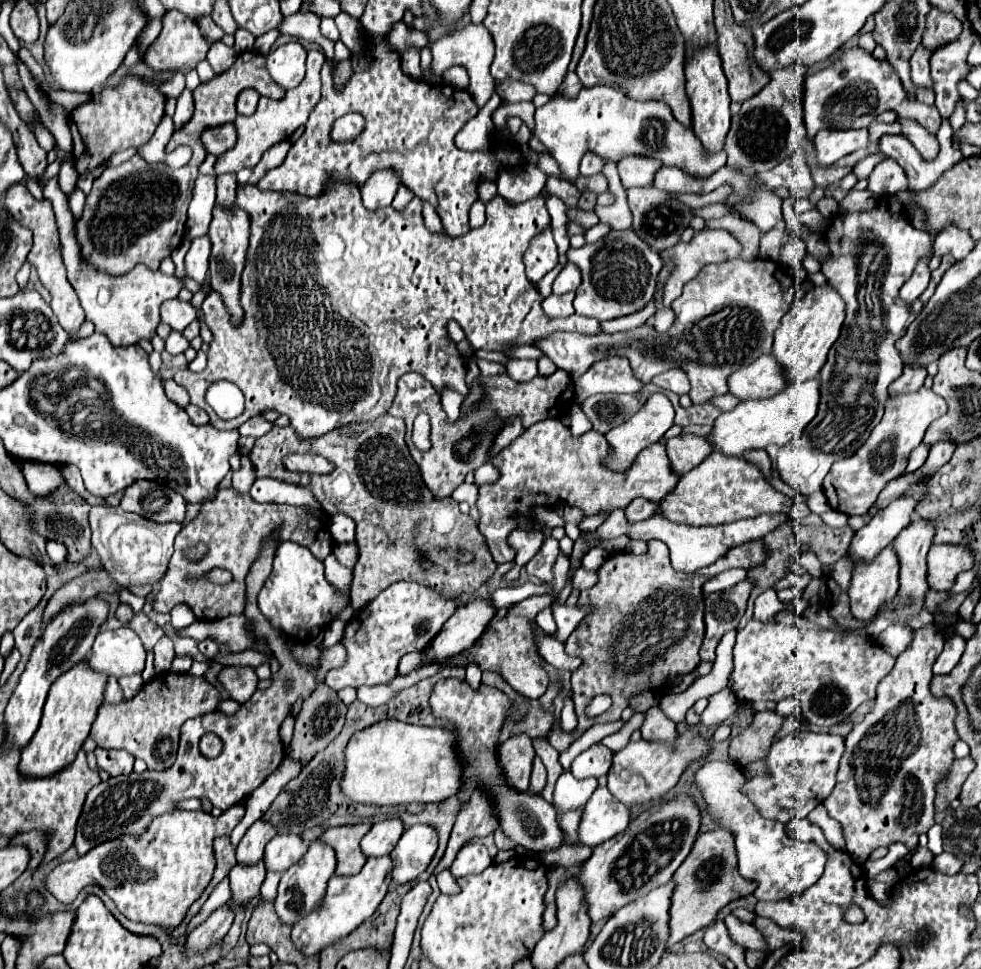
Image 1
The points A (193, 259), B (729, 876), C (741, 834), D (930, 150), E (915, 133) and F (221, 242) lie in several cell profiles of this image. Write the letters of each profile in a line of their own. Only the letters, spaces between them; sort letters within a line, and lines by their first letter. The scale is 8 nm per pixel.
A
B
C
D E
F

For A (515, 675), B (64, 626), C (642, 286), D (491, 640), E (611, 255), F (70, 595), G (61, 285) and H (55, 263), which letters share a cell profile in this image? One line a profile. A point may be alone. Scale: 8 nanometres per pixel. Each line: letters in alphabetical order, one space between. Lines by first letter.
A D
B
C E
F
G H

